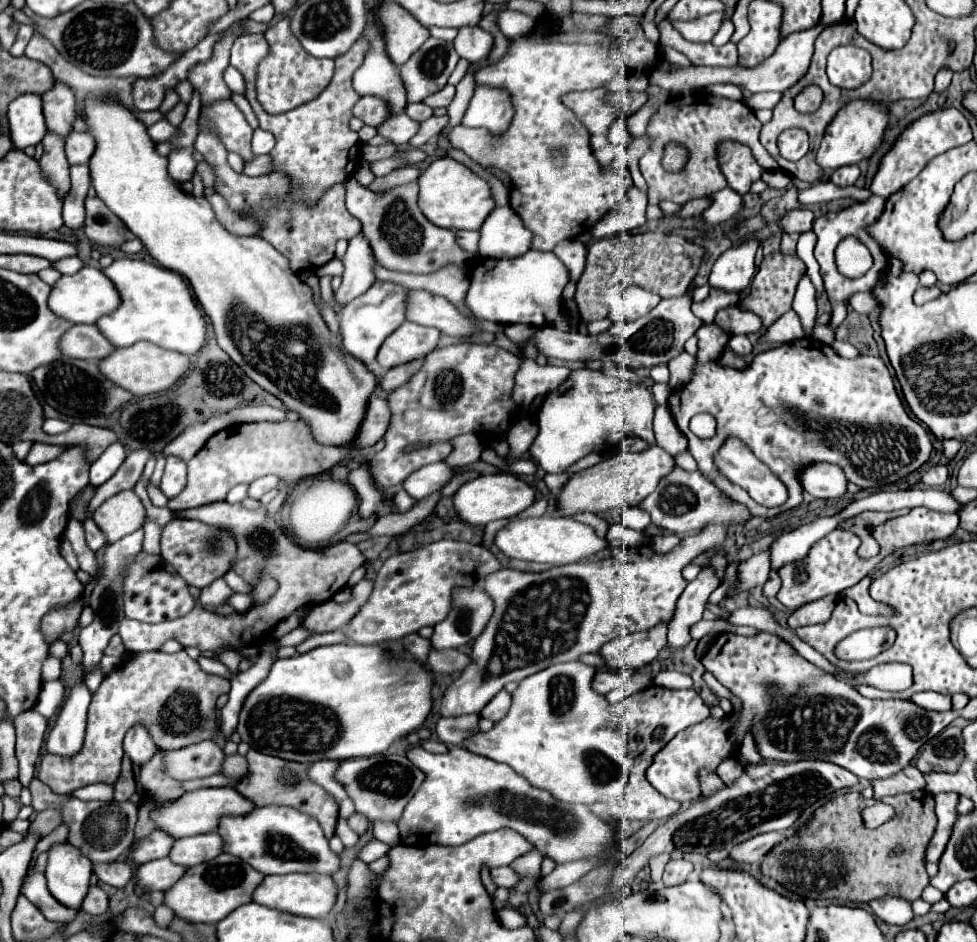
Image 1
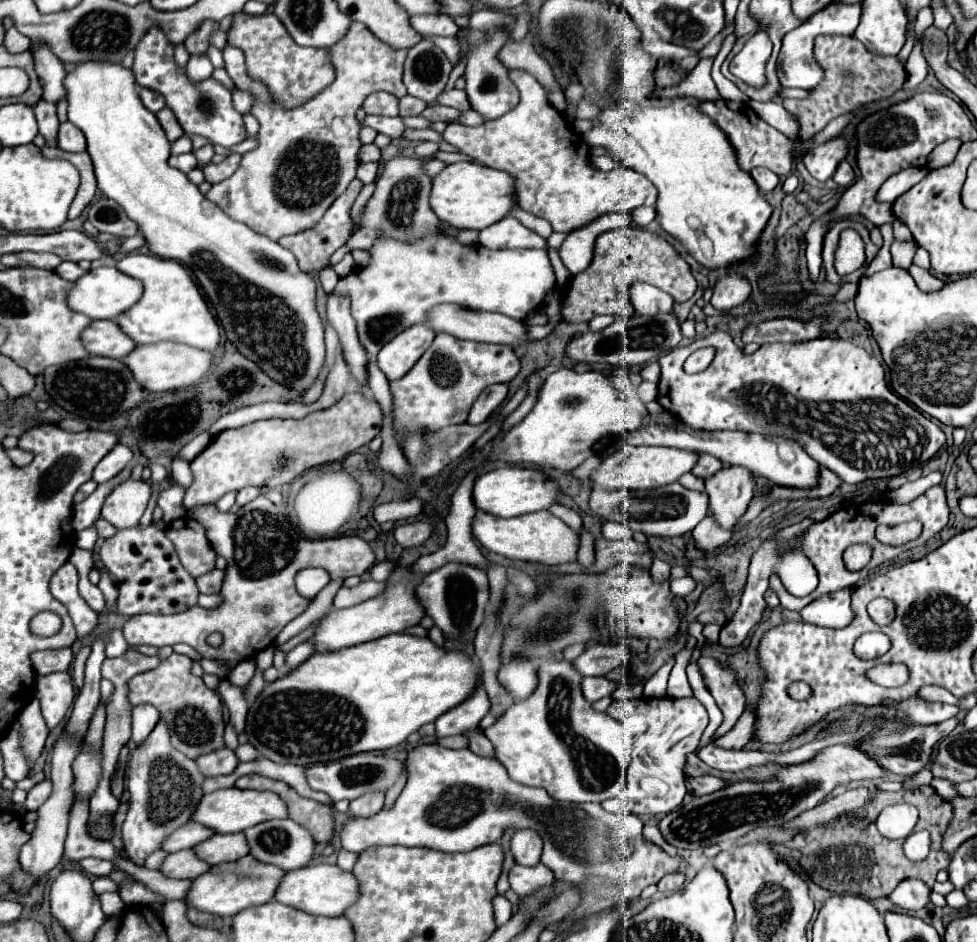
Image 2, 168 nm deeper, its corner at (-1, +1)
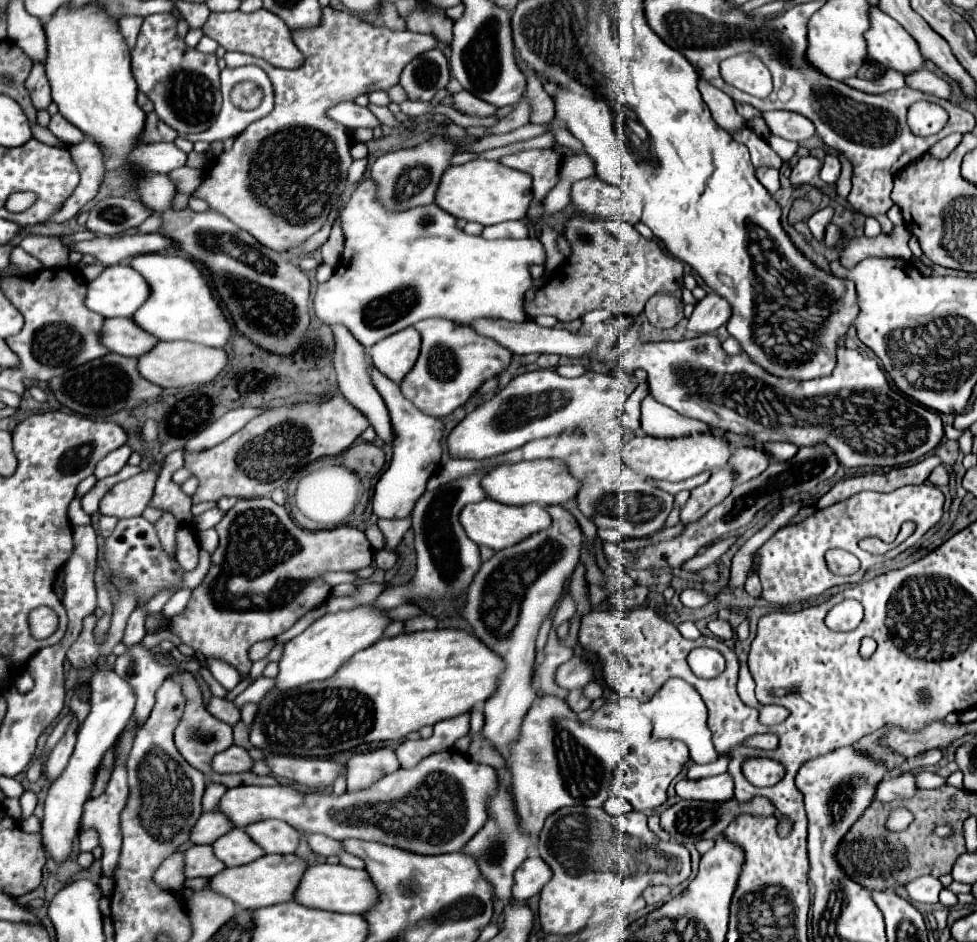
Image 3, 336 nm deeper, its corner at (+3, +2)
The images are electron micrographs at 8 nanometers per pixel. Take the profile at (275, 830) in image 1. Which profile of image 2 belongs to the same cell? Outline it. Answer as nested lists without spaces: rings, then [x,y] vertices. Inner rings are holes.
[[[282,818],[282,820],[268,820],[268,822],[260,822],[248,830],[244,830],[244,836],[248,840],[248,848],[250,854],[260,860],[260,862],[268,862],[274,864],[278,868],[282,868],[284,872],[288,870],[298,870],[310,864],[310,860],[314,858],[314,838],[308,832],[308,828],[304,828],[302,824],[290,820],[290,818]]]

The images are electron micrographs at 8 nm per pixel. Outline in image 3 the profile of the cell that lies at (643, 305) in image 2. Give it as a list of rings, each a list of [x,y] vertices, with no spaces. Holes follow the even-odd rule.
[[[654,295],[644,309],[648,321],[658,329],[670,329],[684,319],[684,303],[676,295]]]

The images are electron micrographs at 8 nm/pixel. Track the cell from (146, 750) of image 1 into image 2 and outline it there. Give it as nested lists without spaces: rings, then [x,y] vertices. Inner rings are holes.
[[[138,706],[132,710],[132,742],[142,744],[148,734],[158,724],[160,714],[154,710],[154,706]]]

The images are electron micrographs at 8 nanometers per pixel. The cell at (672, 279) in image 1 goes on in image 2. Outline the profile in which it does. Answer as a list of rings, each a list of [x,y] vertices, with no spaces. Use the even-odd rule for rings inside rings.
[[[634,226],[616,228],[596,238],[592,264],[570,280],[570,286],[566,292],[566,308],[562,314],[564,320],[566,322],[591,320],[588,324],[589,329],[600,331],[616,320],[613,316],[617,318],[620,316],[624,320],[630,320],[632,316],[656,316],[656,314],[636,314],[628,296],[628,288],[632,282],[654,284],[660,290],[668,292],[676,302],[686,302],[696,292],[696,280],[690,272],[690,266],[674,250],[674,246],[668,240],[664,240],[662,236],[650,230],[642,230]]]

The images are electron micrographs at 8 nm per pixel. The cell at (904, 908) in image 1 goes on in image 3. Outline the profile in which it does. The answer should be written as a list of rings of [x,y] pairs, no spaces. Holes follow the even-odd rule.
[[[924,875],[924,877],[918,877],[918,879],[910,881],[906,885],[906,891],[908,891],[912,901],[936,905],[938,903],[938,893],[942,891],[942,883],[936,877]]]

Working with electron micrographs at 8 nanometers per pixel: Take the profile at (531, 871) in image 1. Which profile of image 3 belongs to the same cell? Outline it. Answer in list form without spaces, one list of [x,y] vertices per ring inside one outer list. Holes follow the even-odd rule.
[[[542,695],[524,717],[518,743],[510,749],[510,771],[520,825],[528,833],[540,833],[548,815],[562,807],[602,807],[608,799],[614,765],[628,753],[628,743],[618,731],[596,731],[580,723],[566,701]]]

